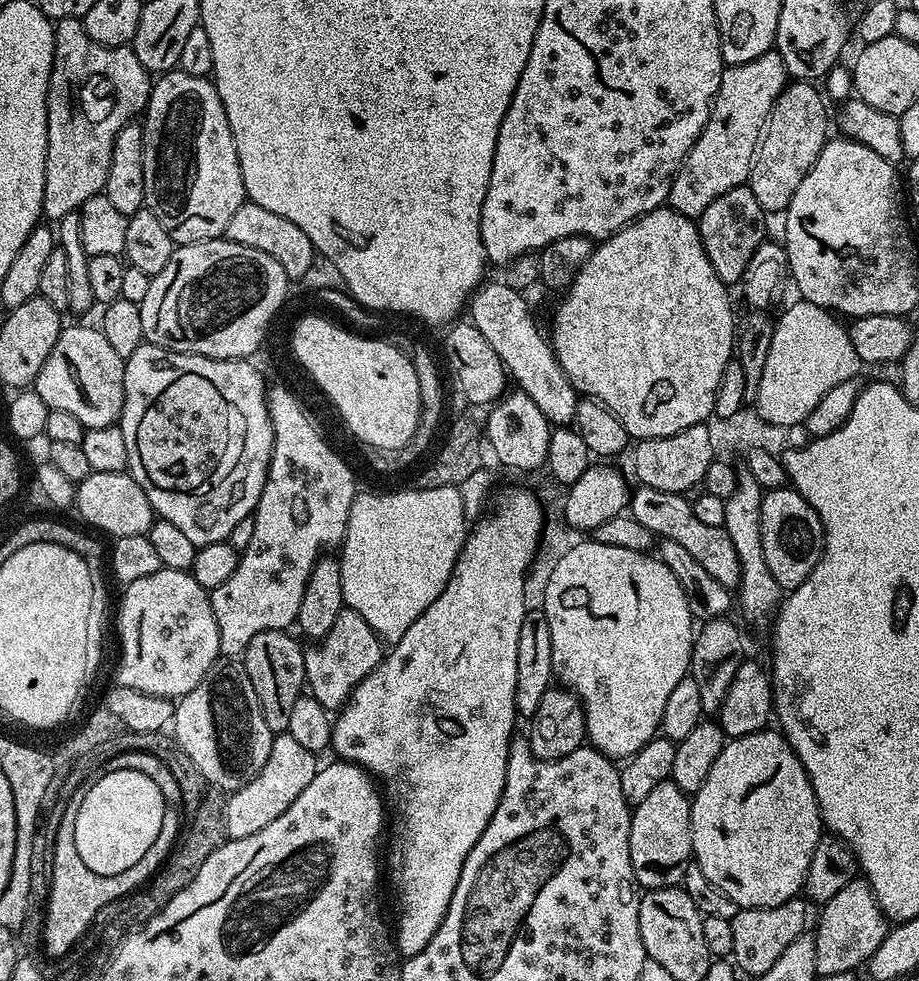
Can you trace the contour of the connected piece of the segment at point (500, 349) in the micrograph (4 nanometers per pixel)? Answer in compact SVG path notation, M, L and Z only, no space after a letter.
M503 279L490 280L481 283L466 305L467 315L472 315L469 316L471 324L482 333L486 342L490 342L494 354L498 354L503 362L504 371L508 373L511 383L519 391L530 394L534 406L542 410L549 424L571 425L575 421L581 397L570 378L566 378L566 370L562 370L549 337L540 333L540 328L524 301L525 293L504 284Z

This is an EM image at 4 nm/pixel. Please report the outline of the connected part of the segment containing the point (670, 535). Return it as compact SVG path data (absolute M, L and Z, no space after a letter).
M643 486L637 487L637 489L637 492L635 489L630 496L630 515L635 520L642 522L642 526L646 526L646 530L650 530L660 540L679 542L680 545L686 546L689 554L694 554L694 559L697 562L702 562L702 567L713 578L718 578L718 582L722 582L722 586L732 590L739 585L740 564L736 560L736 556L731 550L704 552L706 529L702 526L702 522L698 522L698 518L694 518L692 505L688 504L683 494L679 492L663 492L662 490L654 490Z

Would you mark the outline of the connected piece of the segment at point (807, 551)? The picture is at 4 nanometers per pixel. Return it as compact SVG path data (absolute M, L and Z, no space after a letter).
M791 486L774 488L764 493L762 502L762 550L766 554L766 566L774 574L774 582L782 590L791 590L802 586L810 578L810 570L818 566L822 554L826 551L824 527L818 514Z

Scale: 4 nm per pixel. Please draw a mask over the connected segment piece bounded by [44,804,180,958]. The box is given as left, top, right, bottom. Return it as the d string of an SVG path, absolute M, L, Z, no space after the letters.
M66 804L60 812L60 825L57 826L56 837L52 840L52 877L48 880L48 905L44 908L44 952L57 958L71 953L82 934L86 934L86 930L94 922L94 914L98 914L98 910L112 901L131 895L154 877L180 837L175 832L160 830L153 845L129 869L116 875L94 874L94 870L90 870L86 862L82 862L78 845L74 843L72 812L76 812L76 808L69 808Z

